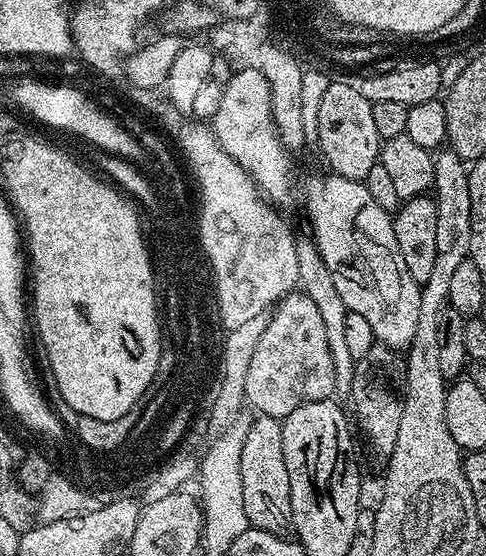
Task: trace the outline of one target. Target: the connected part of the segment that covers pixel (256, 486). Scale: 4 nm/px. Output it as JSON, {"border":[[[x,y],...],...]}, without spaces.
{"border":[[[259,416],[255,419],[257,419],[255,423],[247,426],[245,444],[241,444],[241,493],[245,500],[247,525],[270,534],[286,535],[292,529],[292,524],[289,468],[285,468],[285,448],[283,447],[283,423],[278,418]]]}

